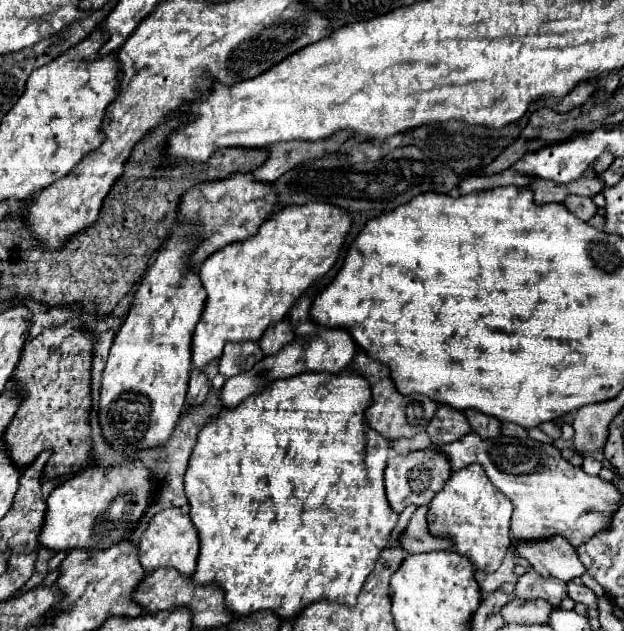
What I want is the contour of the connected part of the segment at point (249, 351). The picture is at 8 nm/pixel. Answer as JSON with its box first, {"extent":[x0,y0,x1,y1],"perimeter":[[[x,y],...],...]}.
{"extent":[218,343,264,379],"perimeter":[[[228,343],[224,347],[224,353],[220,357],[220,367],[218,371],[228,379],[232,375],[242,373],[244,369],[250,369],[254,363],[258,363],[264,357],[264,353],[260,353],[258,343]]]}

